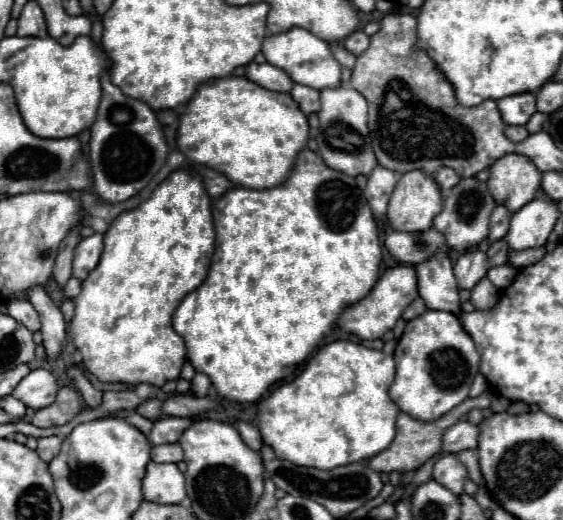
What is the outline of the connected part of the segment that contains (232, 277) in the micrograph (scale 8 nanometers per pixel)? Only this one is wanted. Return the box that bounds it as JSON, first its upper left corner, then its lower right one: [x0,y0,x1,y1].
[172,149,382,403]

